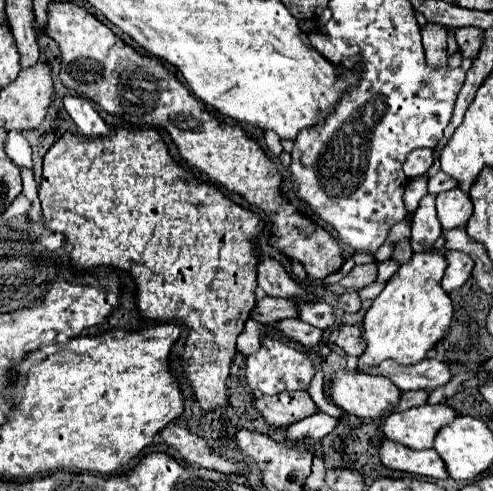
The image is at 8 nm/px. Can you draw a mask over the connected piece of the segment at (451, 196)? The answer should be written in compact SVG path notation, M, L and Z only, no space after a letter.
M459 188L439 194L435 204L437 204L437 218L443 230L463 228L473 214L473 204L469 196L465 192L459 192Z

